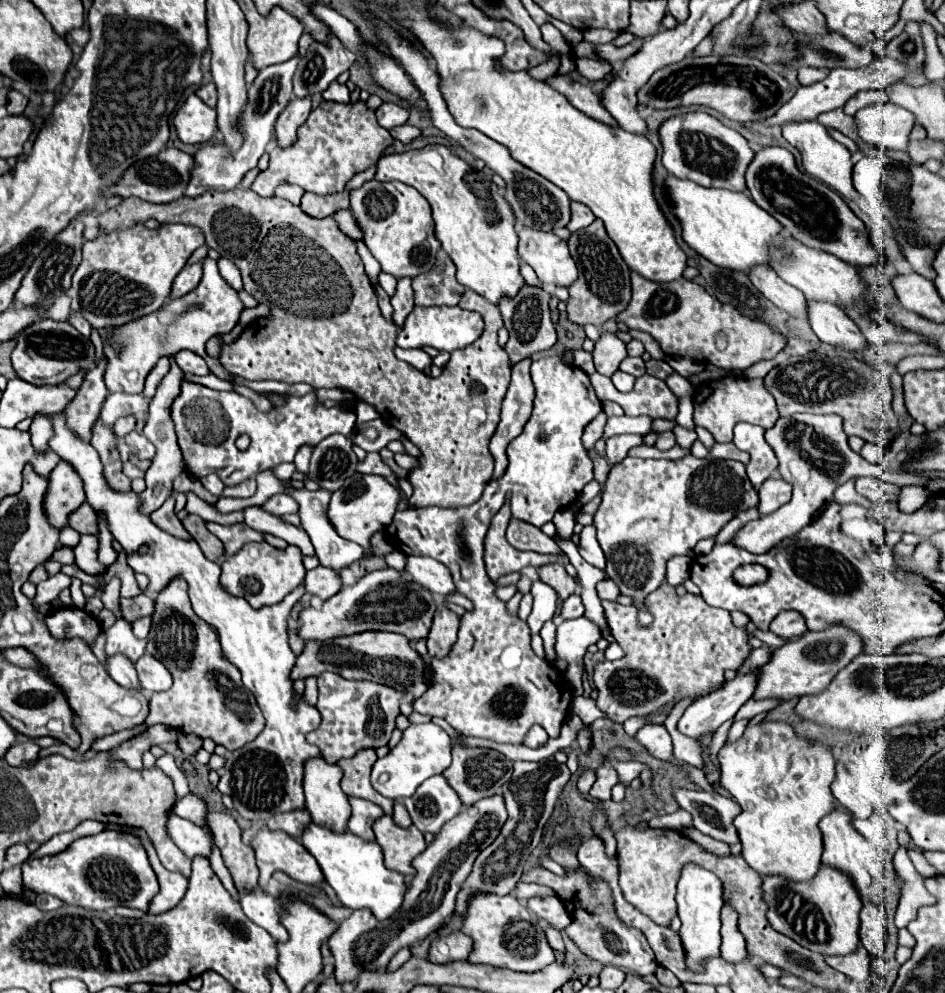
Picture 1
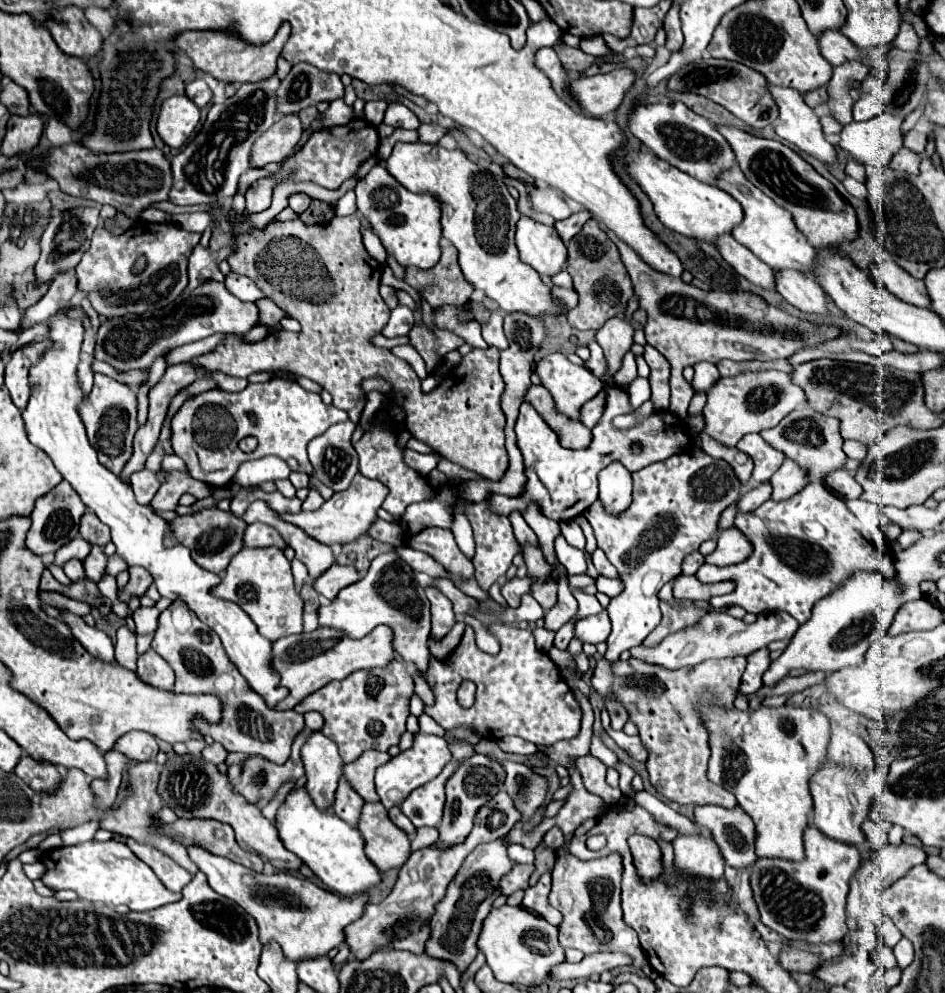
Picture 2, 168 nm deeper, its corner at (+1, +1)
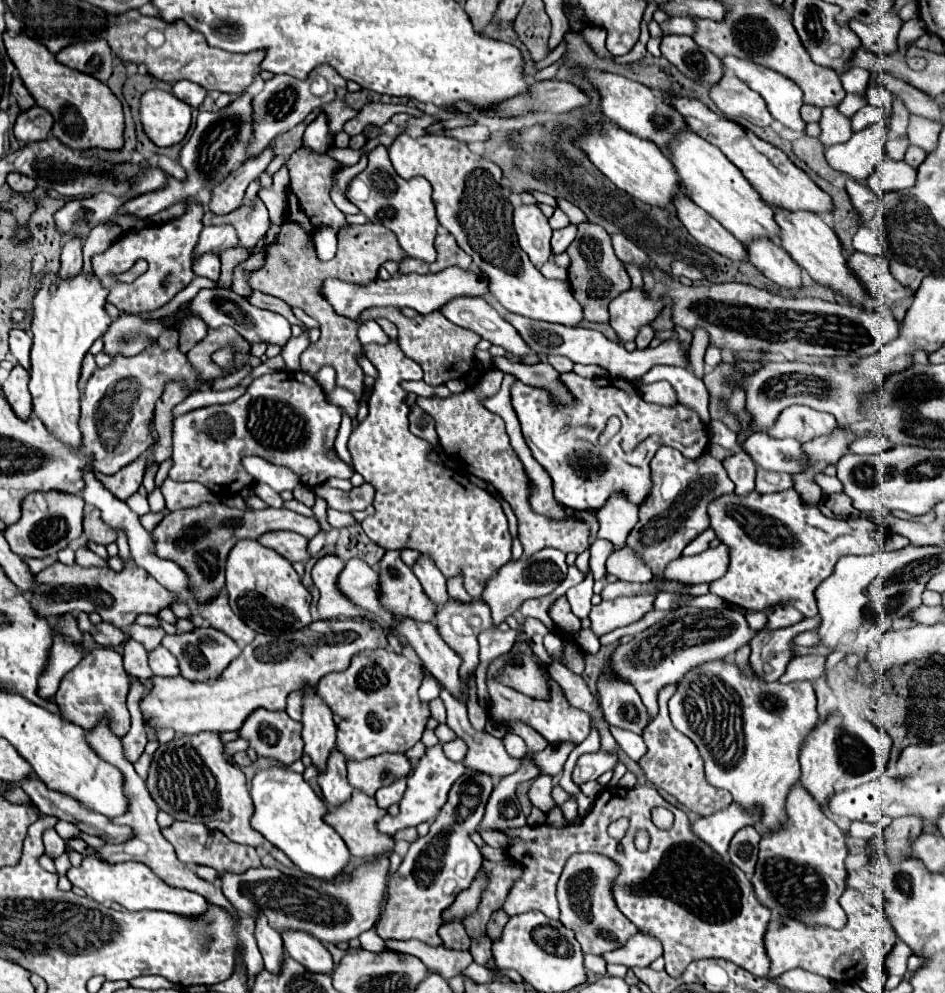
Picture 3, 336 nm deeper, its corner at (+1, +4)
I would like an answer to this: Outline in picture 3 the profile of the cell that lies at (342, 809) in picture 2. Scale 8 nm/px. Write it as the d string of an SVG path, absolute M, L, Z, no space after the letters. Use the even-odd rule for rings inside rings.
M339 750L331 752L331 756L327 760L327 770L323 774L319 774L319 786L323 790L323 798L329 806L341 806L351 798L353 786L347 782L345 758Z

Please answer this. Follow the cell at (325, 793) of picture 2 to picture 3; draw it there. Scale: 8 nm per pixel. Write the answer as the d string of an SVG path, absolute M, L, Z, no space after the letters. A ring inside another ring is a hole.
M311 688L305 692L303 702L303 740L305 752L311 756L317 772L323 772L327 766L329 754L335 750L335 722L331 710L313 694Z

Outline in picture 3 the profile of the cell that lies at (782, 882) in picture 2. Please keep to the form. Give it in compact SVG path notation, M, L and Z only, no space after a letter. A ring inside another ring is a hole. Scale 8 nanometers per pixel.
M799 788L793 792L791 798L787 798L787 814L789 814L789 826L775 832L775 834L763 834L759 842L759 860L755 866L755 874L751 876L751 884L755 888L757 900L773 912L773 916L789 916L793 920L803 922L805 926L829 926L829 928L843 928L845 926L845 912L839 906L839 898L845 892L845 858L849 854L845 844L845 832L829 820L819 804Z

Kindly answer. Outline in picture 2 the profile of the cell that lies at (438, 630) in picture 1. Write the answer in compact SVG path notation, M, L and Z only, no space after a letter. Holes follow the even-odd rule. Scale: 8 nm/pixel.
M425 587L425 595L431 603L431 635L435 639L441 639L443 635L447 635L447 631L451 631L451 627L455 625L455 615L451 609L451 601L447 597L443 597L443 593L437 587Z

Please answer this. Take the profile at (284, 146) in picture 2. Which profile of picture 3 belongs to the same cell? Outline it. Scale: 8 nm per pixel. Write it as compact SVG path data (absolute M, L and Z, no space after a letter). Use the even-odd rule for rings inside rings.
M275 144L267 146L255 158L251 158L249 162L243 162L239 168L235 168L235 172L231 172L231 176L227 176L227 180L223 180L223 184L219 184L219 188L215 188L215 192L211 194L209 210L215 214L227 214L227 212L239 208L243 204L243 194L245 194L245 188L249 186L249 182L257 180L259 174L275 158L273 150L275 150Z

